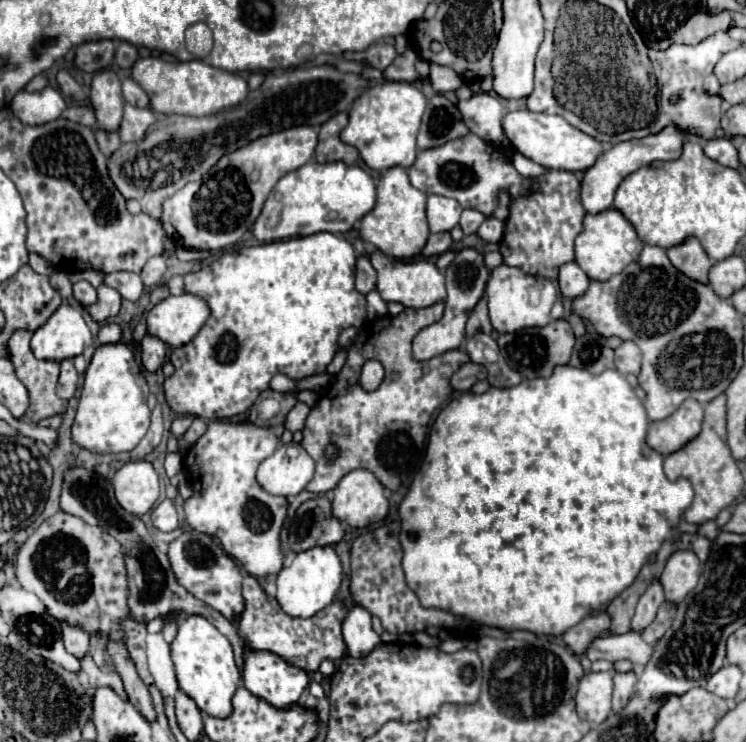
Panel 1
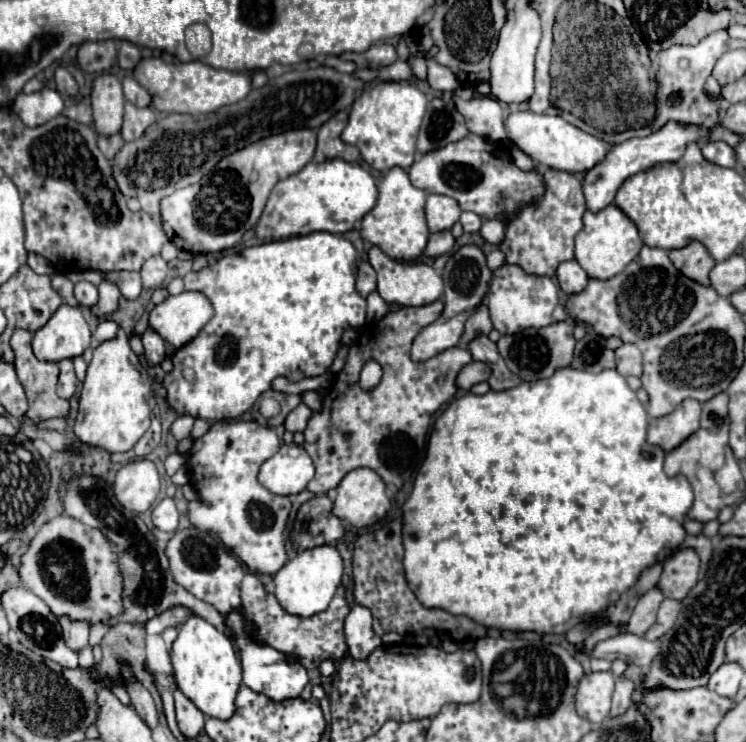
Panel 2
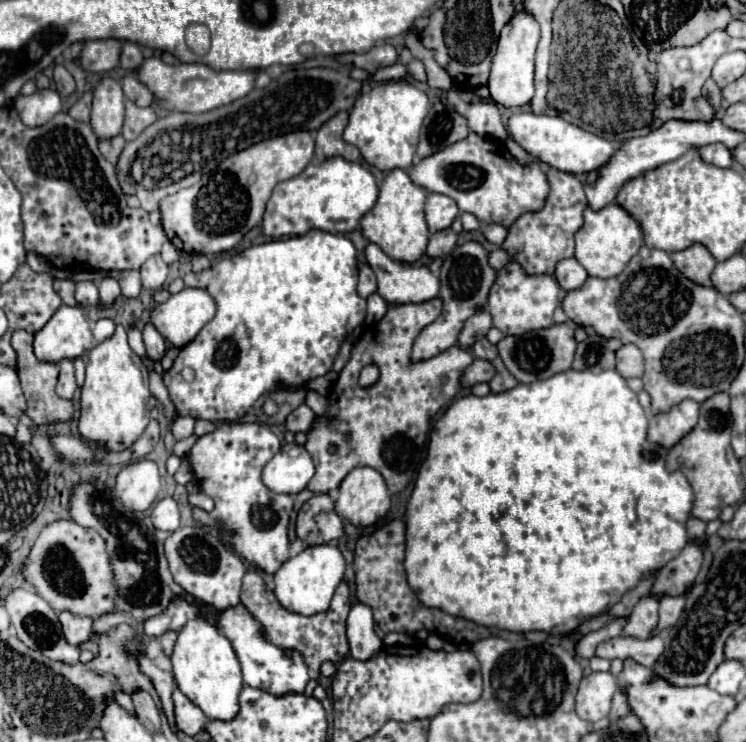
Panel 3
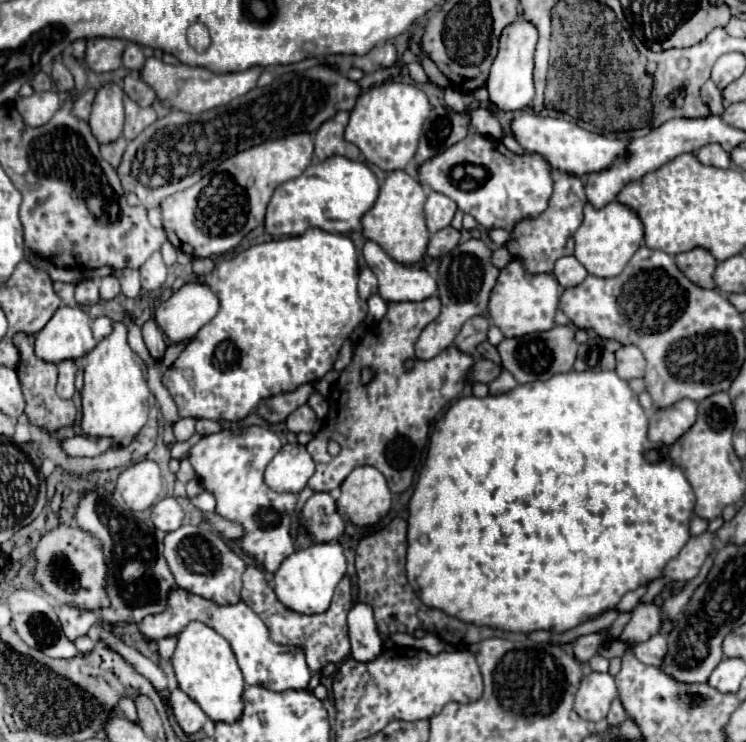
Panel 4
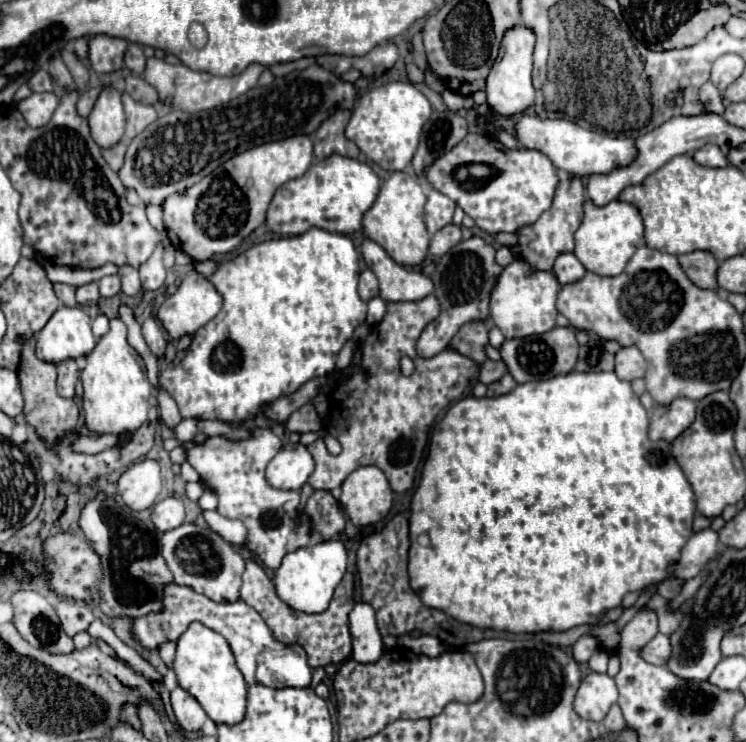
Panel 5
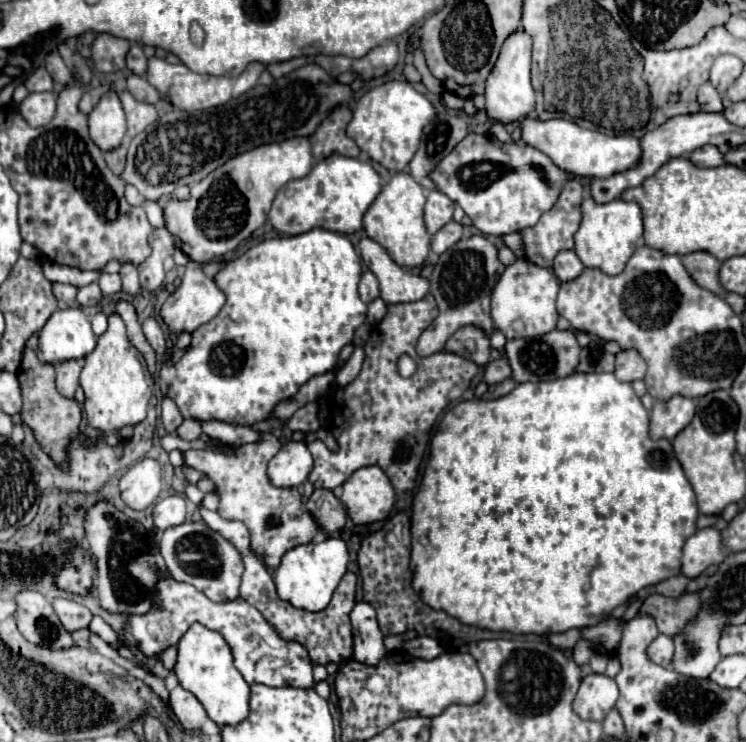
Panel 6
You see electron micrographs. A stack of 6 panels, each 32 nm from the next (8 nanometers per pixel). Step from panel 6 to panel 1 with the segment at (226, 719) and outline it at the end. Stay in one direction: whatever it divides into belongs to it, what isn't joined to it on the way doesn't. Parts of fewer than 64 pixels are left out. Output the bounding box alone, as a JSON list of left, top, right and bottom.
[172,616,242,718]

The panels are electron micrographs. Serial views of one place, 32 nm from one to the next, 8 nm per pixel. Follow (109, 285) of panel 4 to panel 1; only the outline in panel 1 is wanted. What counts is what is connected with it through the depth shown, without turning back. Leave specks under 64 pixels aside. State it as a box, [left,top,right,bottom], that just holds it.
[86,282,122,322]

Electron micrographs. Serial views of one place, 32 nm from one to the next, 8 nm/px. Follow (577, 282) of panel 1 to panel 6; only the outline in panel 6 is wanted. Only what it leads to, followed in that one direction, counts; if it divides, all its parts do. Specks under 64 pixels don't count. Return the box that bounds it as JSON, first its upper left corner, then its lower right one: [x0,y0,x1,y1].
[554,250,584,282]

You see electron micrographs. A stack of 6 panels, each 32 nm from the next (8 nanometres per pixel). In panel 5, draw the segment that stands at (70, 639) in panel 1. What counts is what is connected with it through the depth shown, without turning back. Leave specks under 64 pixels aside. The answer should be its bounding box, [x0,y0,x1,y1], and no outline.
[56,600,94,636]

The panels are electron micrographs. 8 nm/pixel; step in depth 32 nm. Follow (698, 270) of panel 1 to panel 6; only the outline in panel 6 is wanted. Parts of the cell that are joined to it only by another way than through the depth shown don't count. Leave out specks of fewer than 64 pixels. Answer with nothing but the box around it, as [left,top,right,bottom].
[682,252,726,296]

